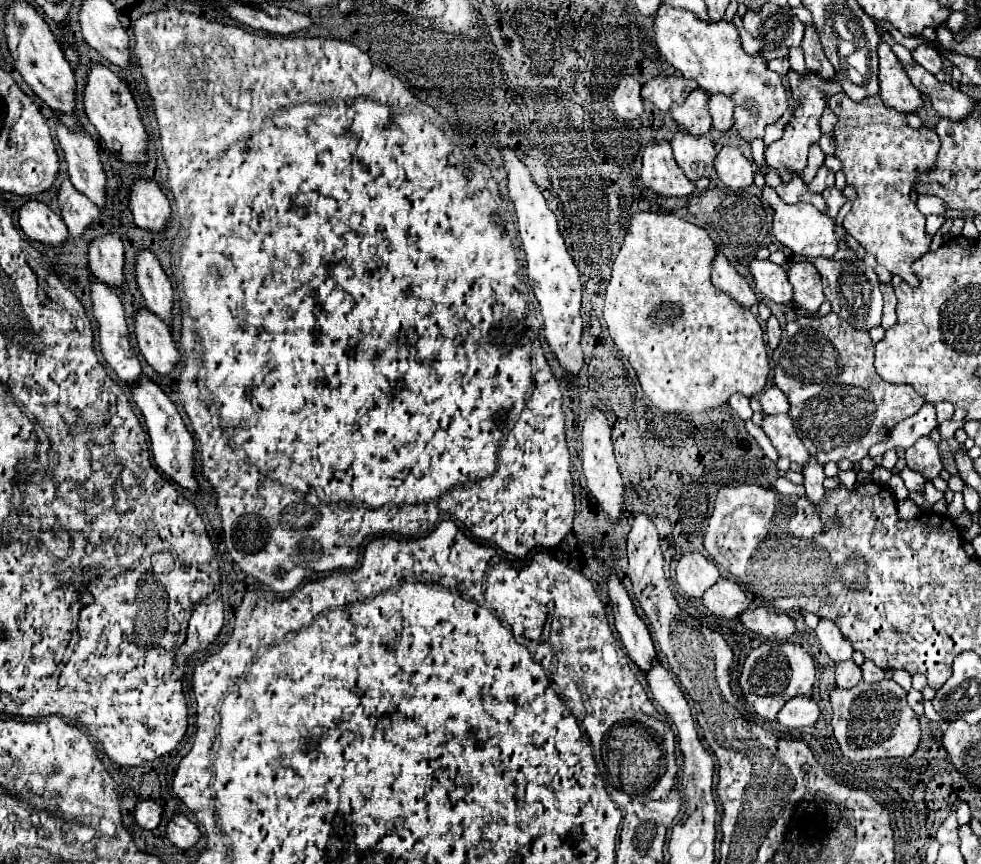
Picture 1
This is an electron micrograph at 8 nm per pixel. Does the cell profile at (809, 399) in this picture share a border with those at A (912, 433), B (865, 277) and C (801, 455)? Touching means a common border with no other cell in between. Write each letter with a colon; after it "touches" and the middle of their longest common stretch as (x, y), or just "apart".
A: touches (893, 427)
B: touches (849, 323)
C: touches (799, 436)

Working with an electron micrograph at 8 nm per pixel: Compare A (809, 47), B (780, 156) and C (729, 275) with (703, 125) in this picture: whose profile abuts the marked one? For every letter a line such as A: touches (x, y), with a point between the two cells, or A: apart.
A: apart
B: apart
C: apart

